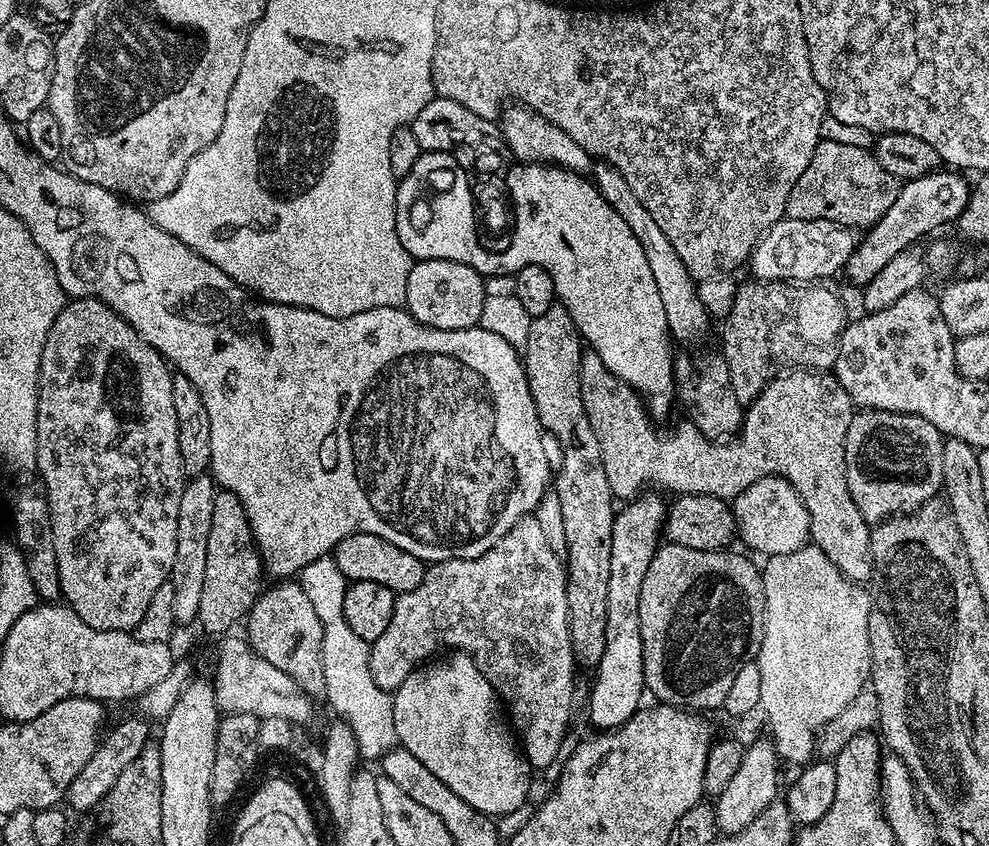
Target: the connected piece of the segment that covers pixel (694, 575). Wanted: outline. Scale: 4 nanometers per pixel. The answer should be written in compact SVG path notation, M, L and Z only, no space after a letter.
M667 542L657 547L654 558L650 558L650 566L646 566L646 578L642 578L642 590L638 594L638 622L642 630L642 666L644 667L644 686L649 693L656 695L661 704L674 704L677 708L689 710L719 709L724 703L726 694L730 694L730 685L734 682L734 674L746 663L749 663L760 650L760 640L764 636L764 577L761 569L756 568L744 556L733 550L692 550L690 546L678 546Z

